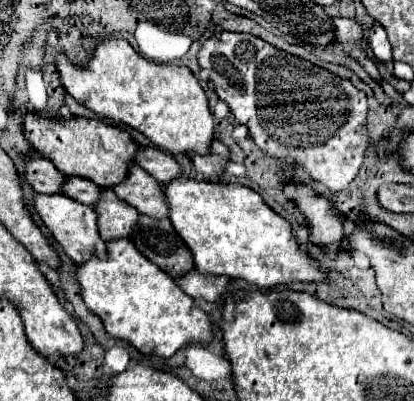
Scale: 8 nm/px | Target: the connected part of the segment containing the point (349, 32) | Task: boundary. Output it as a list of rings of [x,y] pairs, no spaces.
[[[334,17],[332,19],[332,25],[334,25],[336,39],[344,43],[346,51],[350,51],[350,55],[368,71],[368,75],[372,79],[382,81],[382,75],[378,71],[376,61],[372,61],[372,59],[366,57],[366,49],[360,43],[360,39],[362,39],[362,27],[354,19],[344,19],[344,17]]]

